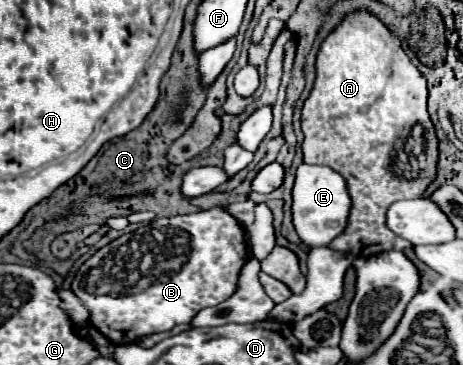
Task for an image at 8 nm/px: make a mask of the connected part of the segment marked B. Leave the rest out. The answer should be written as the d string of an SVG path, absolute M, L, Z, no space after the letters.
M218 205L218 207L212 207L208 211L198 211L194 215L178 215L178 217L160 217L160 219L154 219L152 223L148 223L146 227L138 227L136 231L132 233L124 233L120 239L112 241L110 245L102 247L100 251L96 251L76 273L74 281L72 281L72 291L74 295L90 309L90 323L94 327L98 327L98 331L102 335L106 335L112 343L116 345L122 345L122 343L134 343L136 339L144 337L144 335L152 335L152 333L160 333L160 331L170 331L172 327L176 325L182 325L182 323L190 323L190 319L204 307L214 307L222 301L226 301L230 295L234 295L236 291L236 285L238 285L238 275L240 275L240 269L244 267L244 263L248 261L248 245L246 245L246 235L244 235L244 227L238 223L236 217L232 217L224 205Z

